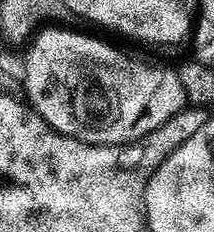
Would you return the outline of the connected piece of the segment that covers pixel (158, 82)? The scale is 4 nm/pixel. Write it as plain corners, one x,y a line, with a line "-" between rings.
53,23
38,29
28,42
29,50
25,53
24,96
33,110
55,131
88,145
129,145
186,108
183,83
179,83
176,68
136,61
109,41
61,28
65,27

